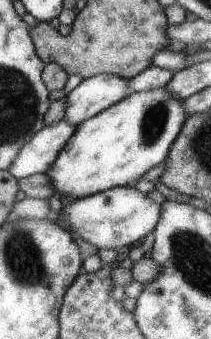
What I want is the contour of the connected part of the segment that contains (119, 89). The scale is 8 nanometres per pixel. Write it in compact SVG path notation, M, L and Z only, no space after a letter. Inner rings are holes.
M98 74L84 78L66 95L64 119L76 127L81 121L125 98L128 79L114 74Z

